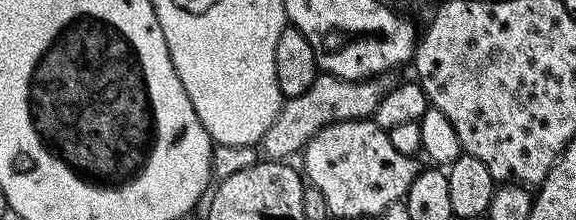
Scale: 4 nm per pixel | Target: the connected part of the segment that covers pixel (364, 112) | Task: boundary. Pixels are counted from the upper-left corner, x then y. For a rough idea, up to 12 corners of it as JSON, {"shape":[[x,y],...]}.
{"shape":[[318,73],[283,101],[260,150],[290,160],[324,128],[373,119],[393,73]]}

